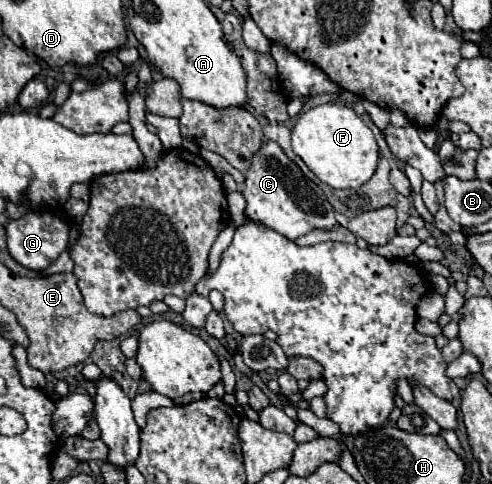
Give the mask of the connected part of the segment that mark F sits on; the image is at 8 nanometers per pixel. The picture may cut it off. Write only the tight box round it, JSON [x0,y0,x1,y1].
[293,103,379,189]

